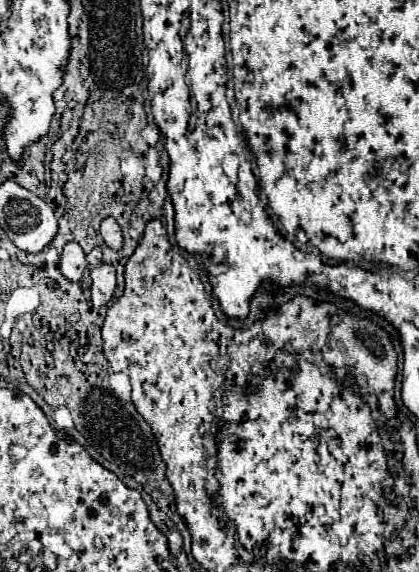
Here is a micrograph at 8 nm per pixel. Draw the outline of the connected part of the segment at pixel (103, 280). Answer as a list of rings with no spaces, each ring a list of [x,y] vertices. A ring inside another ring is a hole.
[[[102,264],[90,272],[92,276],[92,304],[100,308],[108,304],[116,290],[116,272],[112,264]]]

